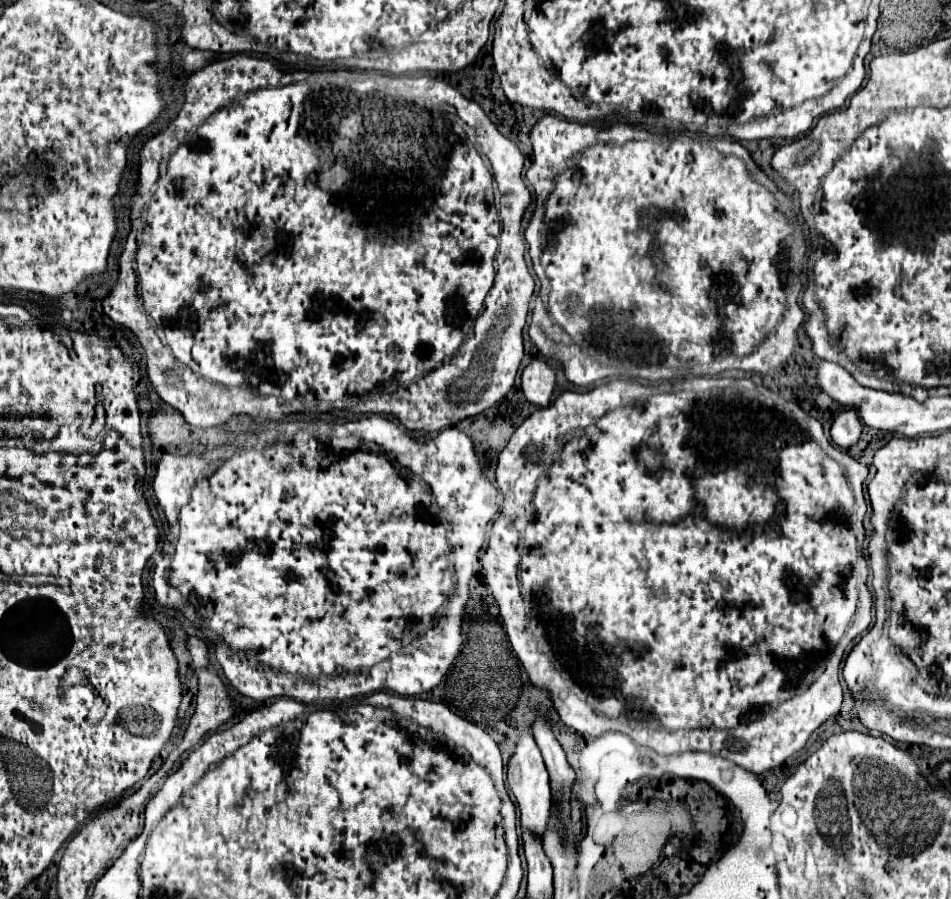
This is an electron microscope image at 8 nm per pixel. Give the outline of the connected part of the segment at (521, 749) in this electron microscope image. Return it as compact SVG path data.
M523 729L519 733L515 751L507 763L507 783L519 803L521 825L525 825L527 829L531 829L533 833L537 833L541 837L545 833L545 817L549 817L549 793L551 791L549 791L549 773L547 773L541 753L539 753L539 747L533 739L531 729Z

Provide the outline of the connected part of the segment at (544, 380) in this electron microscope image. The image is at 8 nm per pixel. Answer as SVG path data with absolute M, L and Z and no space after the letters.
M535 357L523 369L521 379L521 389L527 401L537 403L539 407L547 407L551 403L551 395L555 391L555 367L551 367L545 357Z

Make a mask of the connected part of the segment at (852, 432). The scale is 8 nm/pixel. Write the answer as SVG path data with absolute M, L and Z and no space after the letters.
M845 411L841 413L831 427L831 439L837 447L841 449L849 449L851 445L855 445L861 437L861 421L853 411Z

